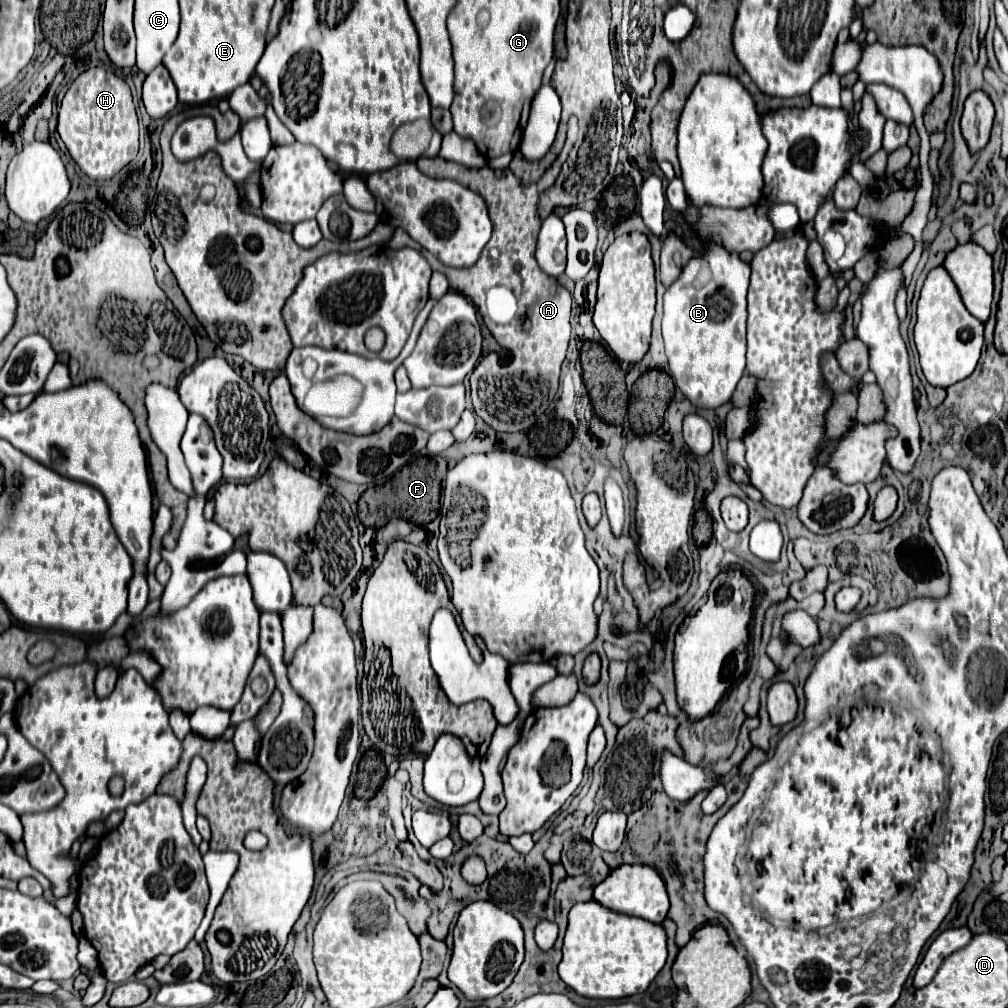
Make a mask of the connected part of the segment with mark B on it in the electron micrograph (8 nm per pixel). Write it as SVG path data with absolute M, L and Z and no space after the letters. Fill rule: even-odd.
M705 241L705 253L691 257L677 283L663 295L663 339L669 369L677 387L699 409L717 409L727 403L743 377L747 287L749 265L723 245ZM701 273L705 273L705 279L697 283Z

